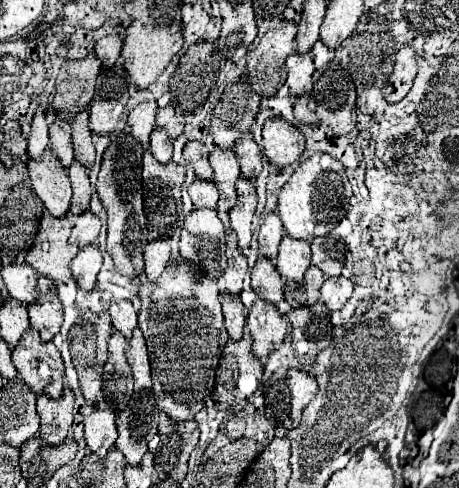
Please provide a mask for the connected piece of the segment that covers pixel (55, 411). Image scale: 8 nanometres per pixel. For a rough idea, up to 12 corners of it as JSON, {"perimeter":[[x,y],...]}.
{"perimeter":[[40,395],[40,439],[56,447],[74,423],[74,395]]}

